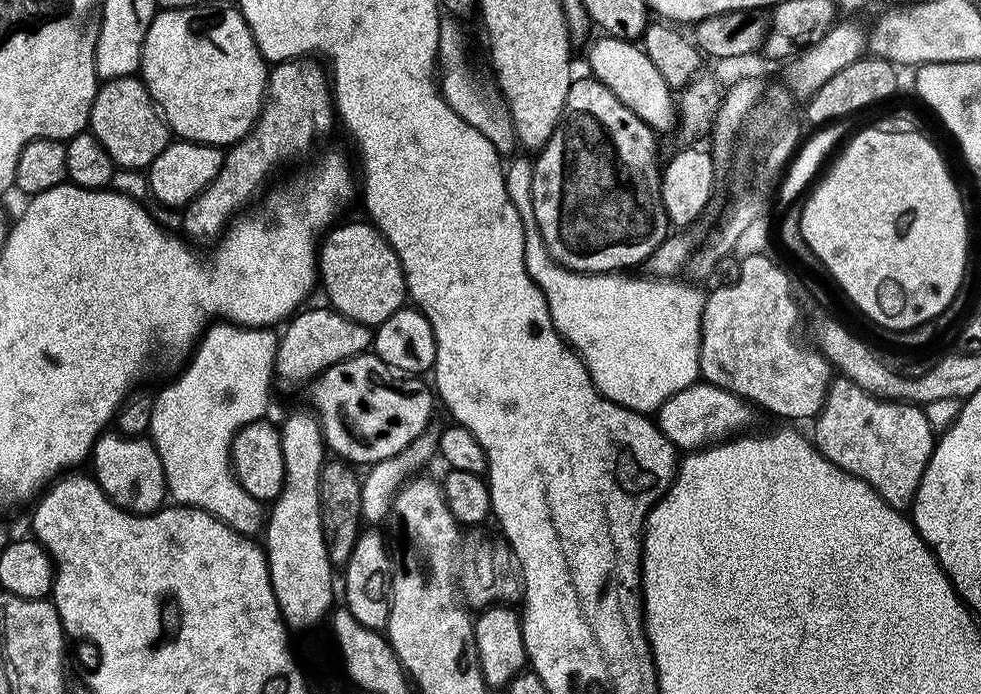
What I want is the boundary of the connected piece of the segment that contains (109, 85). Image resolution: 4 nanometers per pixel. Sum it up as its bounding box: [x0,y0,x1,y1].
[88,76,170,169]

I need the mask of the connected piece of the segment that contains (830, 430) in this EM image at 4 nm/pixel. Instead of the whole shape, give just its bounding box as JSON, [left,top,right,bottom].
[810,378,934,509]

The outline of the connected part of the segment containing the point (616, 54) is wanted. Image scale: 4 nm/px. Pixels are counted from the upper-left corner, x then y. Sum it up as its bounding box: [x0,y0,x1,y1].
[587,34,678,134]

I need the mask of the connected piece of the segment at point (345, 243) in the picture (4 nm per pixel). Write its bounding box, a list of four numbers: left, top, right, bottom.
[318,223,408,328]

